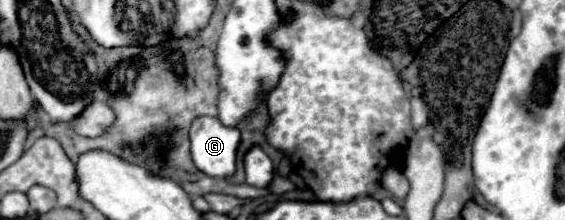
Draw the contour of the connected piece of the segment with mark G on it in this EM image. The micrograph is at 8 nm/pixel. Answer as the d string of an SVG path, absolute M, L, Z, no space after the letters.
M213 116L195 118L189 130L191 156L195 166L213 178L229 178L235 174L237 148L241 130L229 128Z

